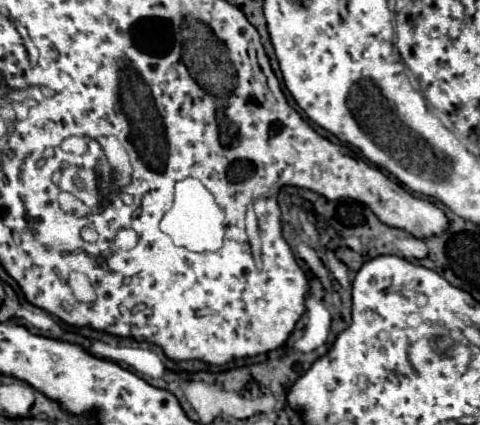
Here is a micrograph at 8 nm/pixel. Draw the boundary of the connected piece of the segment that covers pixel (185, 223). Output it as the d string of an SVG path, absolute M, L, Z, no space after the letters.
M188 177L178 180L174 184L172 208L162 217L158 232L164 232L166 236L170 236L174 246L178 246L178 248L186 248L190 252L201 254L202 252L217 252L222 248L224 236L226 236L222 225L226 225L225 214L227 211L223 206L217 204L217 197L198 178Z

